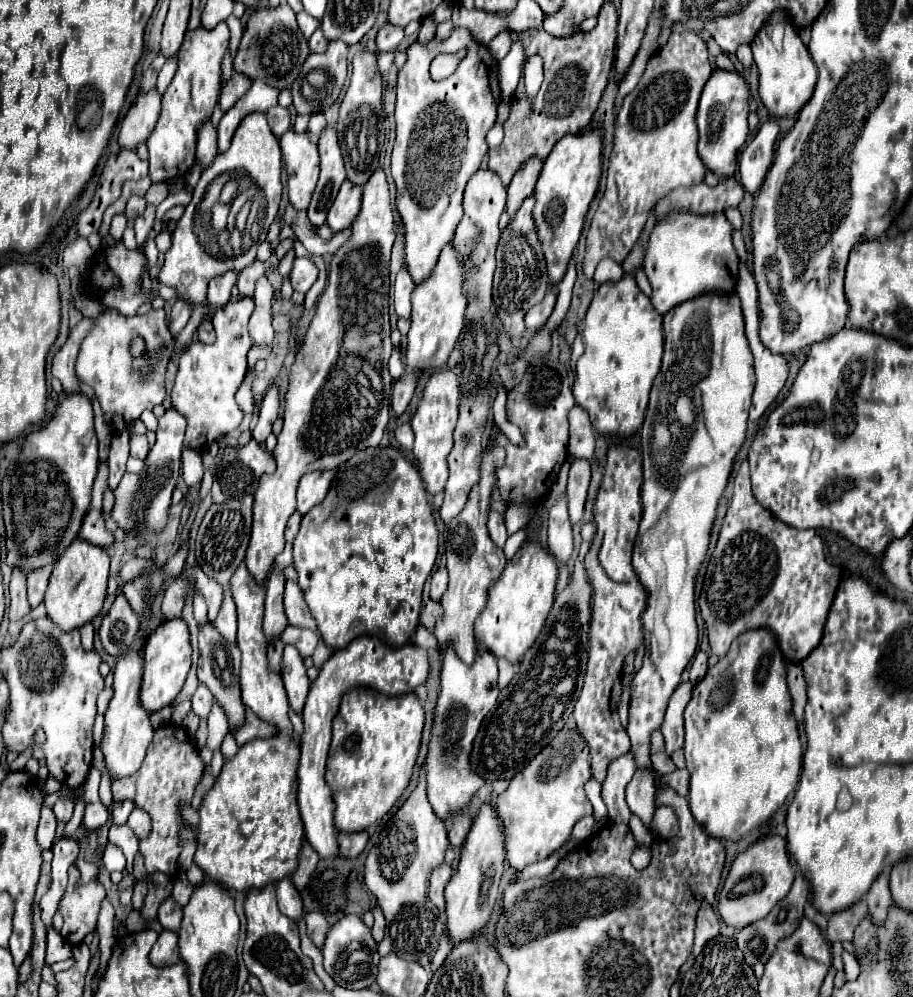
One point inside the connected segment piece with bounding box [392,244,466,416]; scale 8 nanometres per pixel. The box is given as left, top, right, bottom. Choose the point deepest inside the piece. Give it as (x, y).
(438, 305)

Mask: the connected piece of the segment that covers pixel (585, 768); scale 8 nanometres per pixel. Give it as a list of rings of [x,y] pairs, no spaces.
[[[564,728],[536,754],[536,758],[510,780],[506,792],[496,798],[496,810],[506,826],[506,858],[514,870],[544,860],[570,840],[574,824],[588,816],[584,784],[592,778],[588,744],[576,728]]]

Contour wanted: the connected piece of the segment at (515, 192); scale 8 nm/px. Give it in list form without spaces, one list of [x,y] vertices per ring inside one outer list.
[[[530,158],[528,162],[524,162],[524,166],[520,166],[518,174],[512,178],[512,182],[508,184],[508,202],[506,202],[506,210],[510,216],[516,214],[516,210],[520,208],[520,204],[524,202],[526,196],[530,196],[534,192],[536,180],[540,176],[542,170],[542,162],[540,158]]]

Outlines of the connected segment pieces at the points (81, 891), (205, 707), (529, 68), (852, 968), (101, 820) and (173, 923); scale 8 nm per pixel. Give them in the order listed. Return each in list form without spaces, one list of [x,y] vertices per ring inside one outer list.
[[[70,866],[68,888],[60,902],[60,914],[64,918],[62,934],[68,944],[76,946],[84,940],[86,934],[96,930],[96,918],[104,896],[106,892],[98,880],[90,880],[84,884],[80,880],[78,866]]]
[[[200,684],[196,694],[192,696],[192,710],[200,718],[208,718],[208,714],[212,712],[212,702],[214,702],[214,696],[210,694],[210,690],[204,684]]]
[[[531,56],[524,68],[524,82],[526,82],[526,92],[529,98],[534,98],[540,84],[542,84],[542,60],[540,56]]]
[[[844,952],[844,954],[842,954],[842,960],[844,960],[844,972],[846,972],[846,980],[856,980],[856,978],[858,978],[858,972],[860,972],[856,958],[854,958],[850,952]]]
[[[90,778],[90,802],[86,802],[84,826],[88,830],[98,830],[104,824],[108,824],[108,820],[110,820],[110,814],[108,814],[106,806],[98,798],[98,780]]]
[[[166,898],[158,908],[158,922],[162,924],[164,930],[178,932],[182,922],[182,906],[174,898]]]

